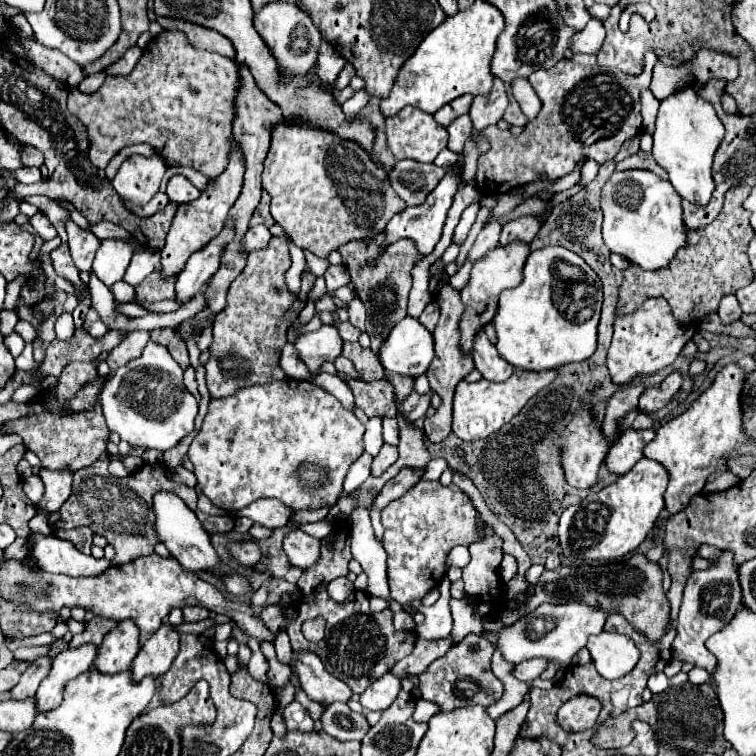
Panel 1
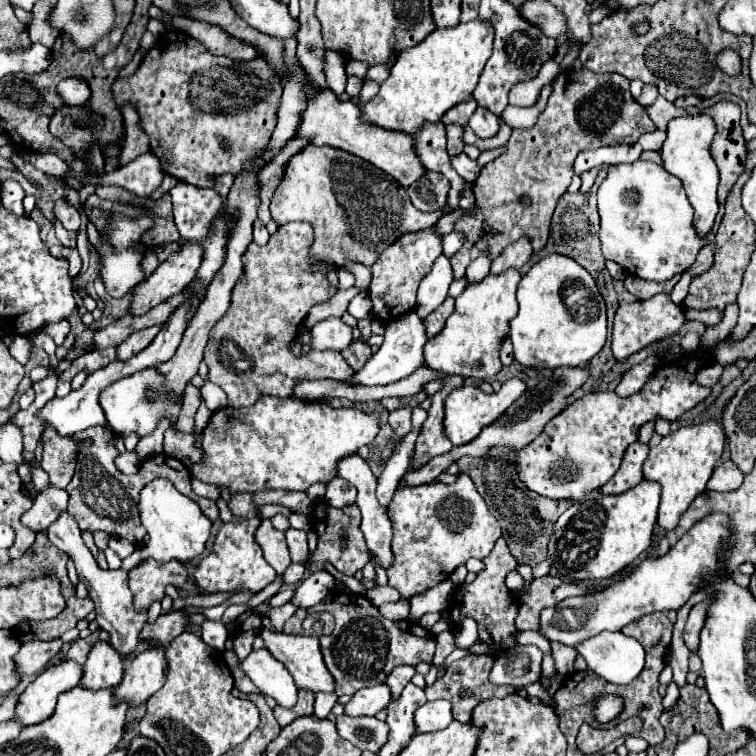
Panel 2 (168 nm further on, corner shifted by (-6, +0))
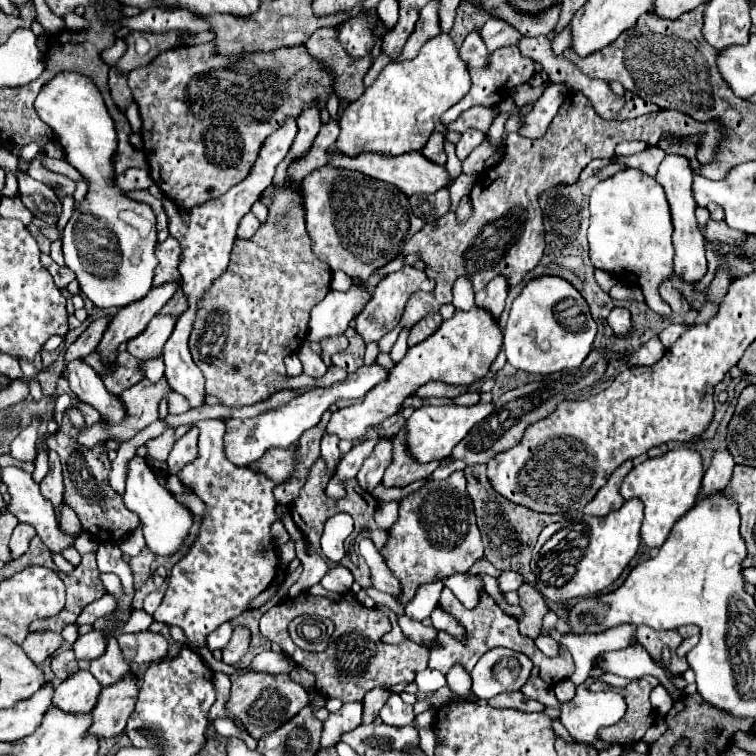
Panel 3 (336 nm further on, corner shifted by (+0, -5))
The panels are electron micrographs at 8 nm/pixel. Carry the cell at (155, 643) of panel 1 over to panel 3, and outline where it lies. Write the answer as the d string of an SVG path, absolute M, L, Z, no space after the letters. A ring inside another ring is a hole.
M135 676L117 682L115 686L103 688L93 708L93 724L89 732L97 738L113 738L125 730L125 724L135 708L139 694L139 682Z

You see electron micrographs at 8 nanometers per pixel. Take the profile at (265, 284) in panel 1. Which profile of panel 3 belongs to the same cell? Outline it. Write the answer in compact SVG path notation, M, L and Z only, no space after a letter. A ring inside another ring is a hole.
M311 106L303 110L303 114L297 120L297 136L291 144L291 150L287 152L285 160L277 166L275 176L273 176L273 194L271 194L271 204L267 206L269 216L267 220L259 226L259 230L253 234L249 240L235 240L233 250L231 250L231 262L227 270L213 282L213 286L203 294L197 306L193 330L189 336L189 352L193 356L193 362L199 364L203 376L205 376L205 390L207 394L213 394L221 400L225 406L249 406L257 404L269 394L275 394L283 388L305 388L305 386L317 386L317 388L327 388L337 382L343 382L347 378L347 372L343 368L329 368L319 382L311 382L305 374L297 378L287 378L285 376L285 364L283 358L297 352L299 346L305 342L307 334L307 322L309 322L309 312L315 304L319 304L325 294L329 292L331 284L331 270L325 262L321 262L313 252L311 252L311 238L305 228L305 210L303 210L303 196L301 196L301 182L287 184L287 168L291 162L303 158L309 150L311 144L321 128L319 120L319 108Z

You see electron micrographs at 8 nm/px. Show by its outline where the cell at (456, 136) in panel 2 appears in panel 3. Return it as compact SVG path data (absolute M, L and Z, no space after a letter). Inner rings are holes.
M433 132L431 134L431 138L429 138L429 142L425 144L425 148L421 150L421 154L427 158L427 160L431 160L433 164L445 164L445 154L443 154L443 134L439 134L439 132Z

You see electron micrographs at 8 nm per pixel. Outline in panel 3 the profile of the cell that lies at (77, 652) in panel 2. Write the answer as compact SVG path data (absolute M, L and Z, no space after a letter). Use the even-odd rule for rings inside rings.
M65 650L65 652L57 652L55 656L53 656L53 660L51 660L51 670L53 670L53 674L55 674L55 678L57 678L57 682L63 682L63 680L67 680L69 676L73 676L77 670L87 670L87 662L77 662L75 660L75 654L73 654L73 650ZM69 664L77 664L77 668L69 668Z

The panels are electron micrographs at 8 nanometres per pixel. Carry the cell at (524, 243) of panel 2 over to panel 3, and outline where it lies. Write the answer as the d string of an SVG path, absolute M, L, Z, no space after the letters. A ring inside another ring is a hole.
M503 276L493 278L481 292L475 294L475 306L487 310L493 320L499 320L507 298L507 280Z

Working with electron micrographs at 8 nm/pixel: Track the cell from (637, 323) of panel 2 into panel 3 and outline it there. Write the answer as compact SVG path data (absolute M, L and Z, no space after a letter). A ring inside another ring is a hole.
M613 308L607 322L617 336L623 336L625 332L631 330L631 314L627 308Z

